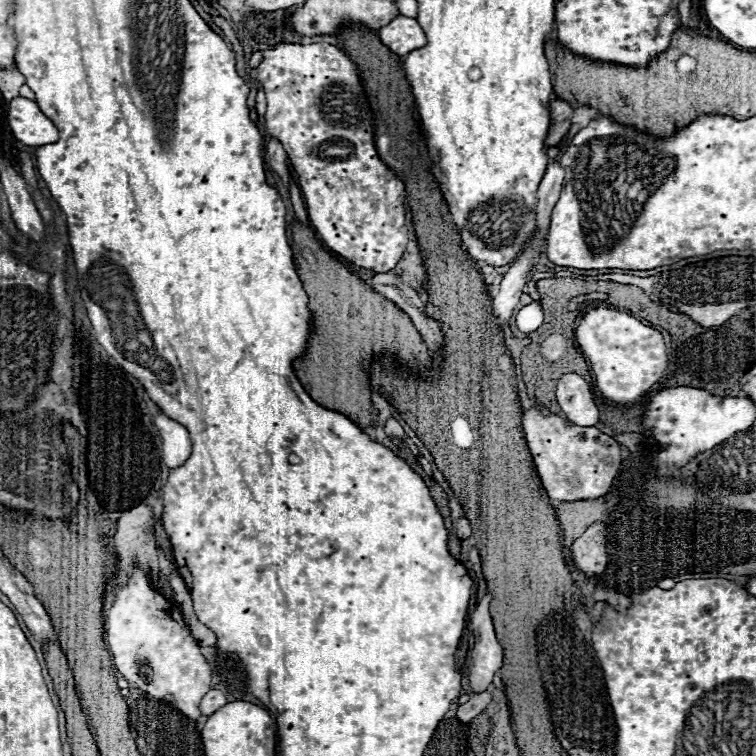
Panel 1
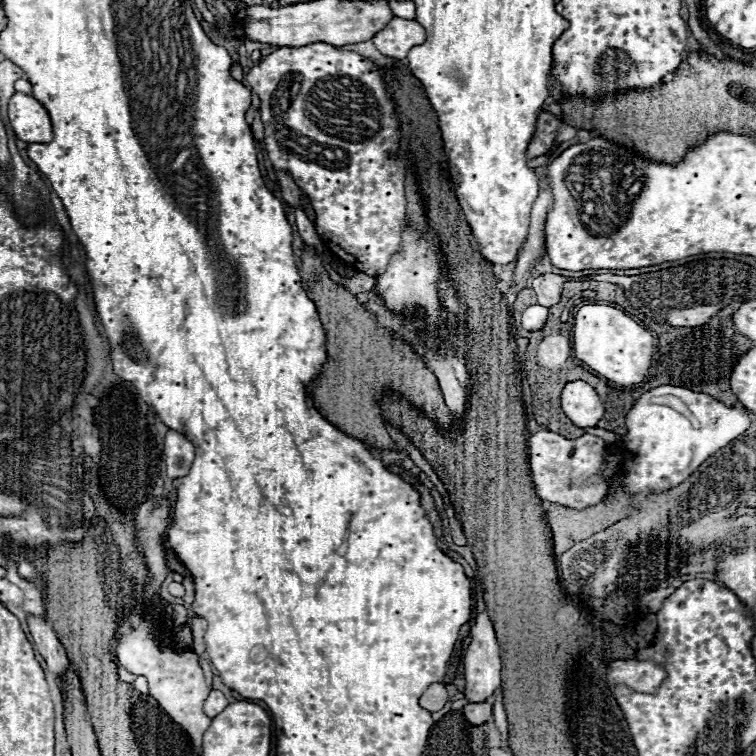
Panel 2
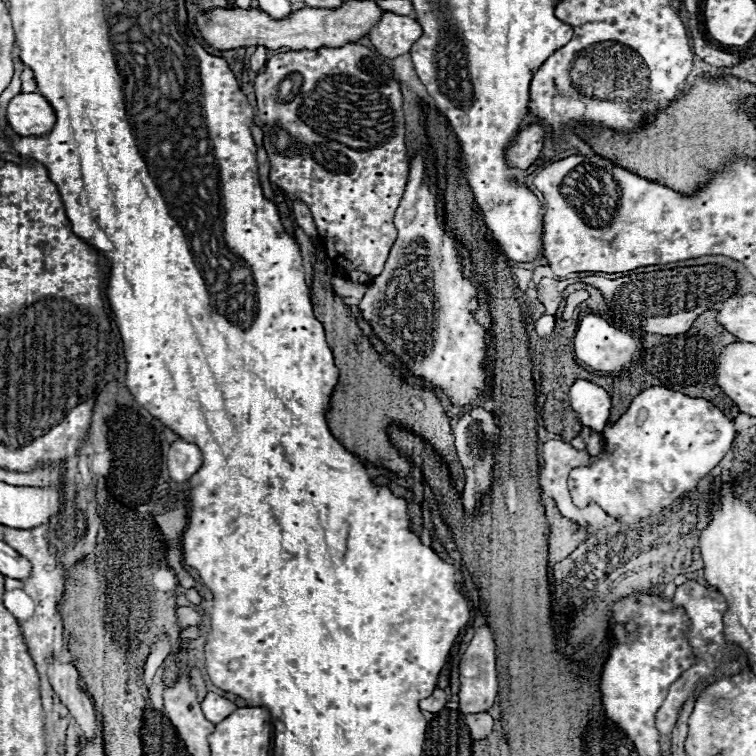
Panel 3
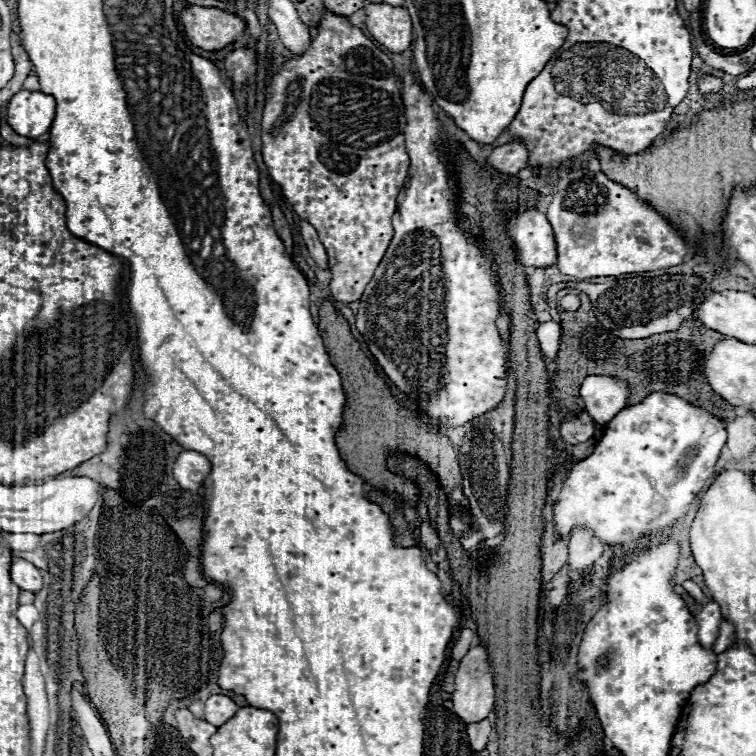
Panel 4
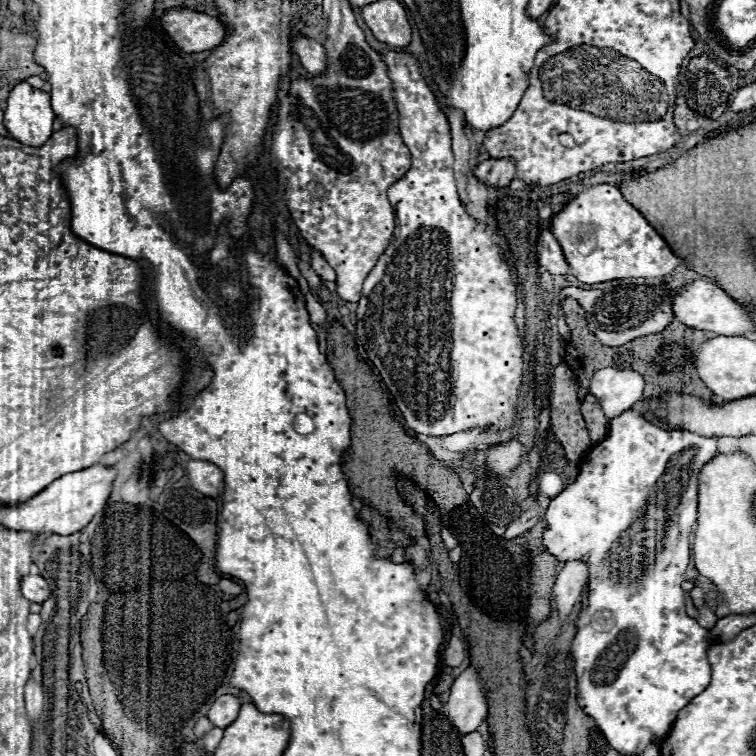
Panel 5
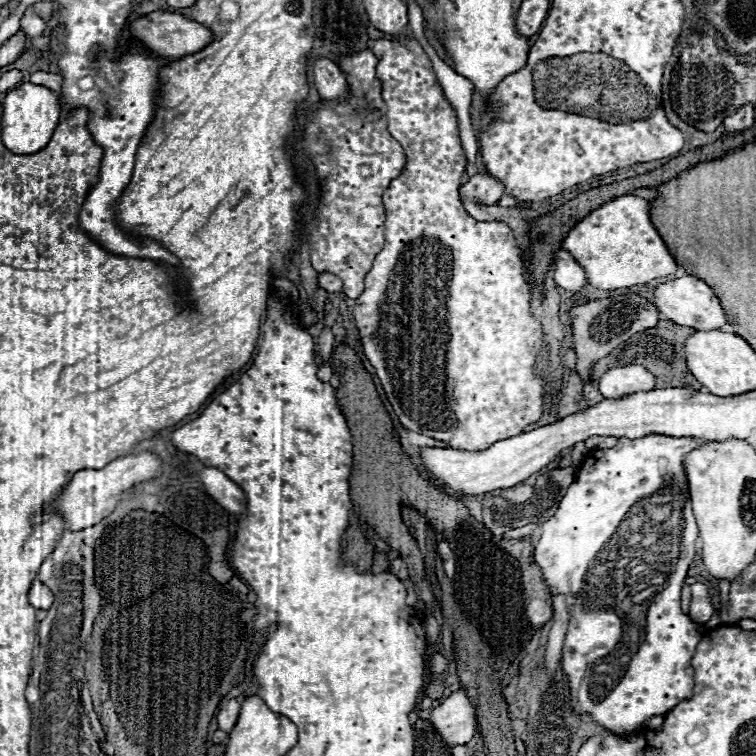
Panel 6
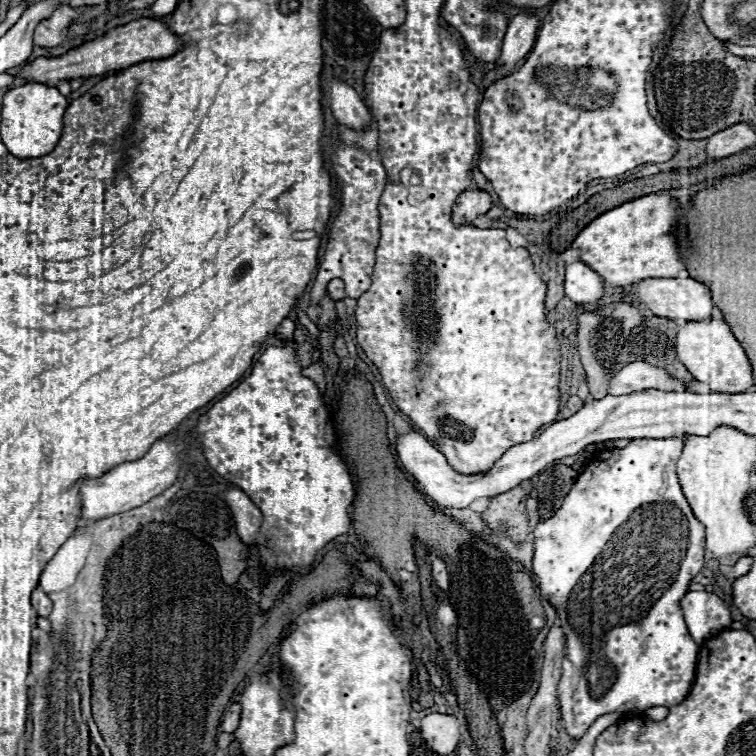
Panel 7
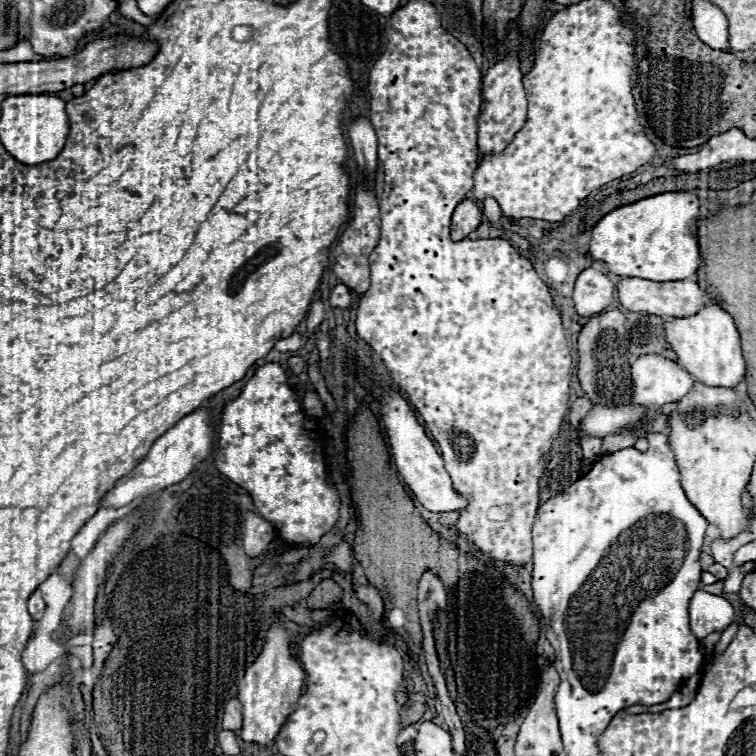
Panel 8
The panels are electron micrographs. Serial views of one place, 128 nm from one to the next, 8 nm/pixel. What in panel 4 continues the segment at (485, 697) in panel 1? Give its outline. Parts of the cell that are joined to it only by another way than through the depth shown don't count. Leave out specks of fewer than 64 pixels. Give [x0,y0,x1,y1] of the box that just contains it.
[468,720,492,752]

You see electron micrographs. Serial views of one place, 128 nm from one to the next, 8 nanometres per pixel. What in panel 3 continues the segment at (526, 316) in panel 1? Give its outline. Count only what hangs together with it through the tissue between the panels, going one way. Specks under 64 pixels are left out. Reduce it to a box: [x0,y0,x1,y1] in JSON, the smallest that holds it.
[536,314,554,340]

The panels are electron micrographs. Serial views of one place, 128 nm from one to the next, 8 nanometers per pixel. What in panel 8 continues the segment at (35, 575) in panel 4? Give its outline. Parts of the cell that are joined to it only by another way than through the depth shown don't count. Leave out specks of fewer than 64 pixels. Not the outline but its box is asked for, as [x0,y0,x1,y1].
[28,590,46,620]

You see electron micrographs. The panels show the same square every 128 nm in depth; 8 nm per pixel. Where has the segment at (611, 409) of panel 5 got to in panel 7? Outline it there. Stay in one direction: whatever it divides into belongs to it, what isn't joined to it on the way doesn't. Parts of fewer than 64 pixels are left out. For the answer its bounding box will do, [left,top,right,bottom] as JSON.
[610,360,686,394]

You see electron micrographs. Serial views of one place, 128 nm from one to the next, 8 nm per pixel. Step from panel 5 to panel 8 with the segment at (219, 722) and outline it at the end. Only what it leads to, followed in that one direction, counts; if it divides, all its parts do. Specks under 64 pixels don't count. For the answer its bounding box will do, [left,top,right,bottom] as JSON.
[222,698,242,730]

